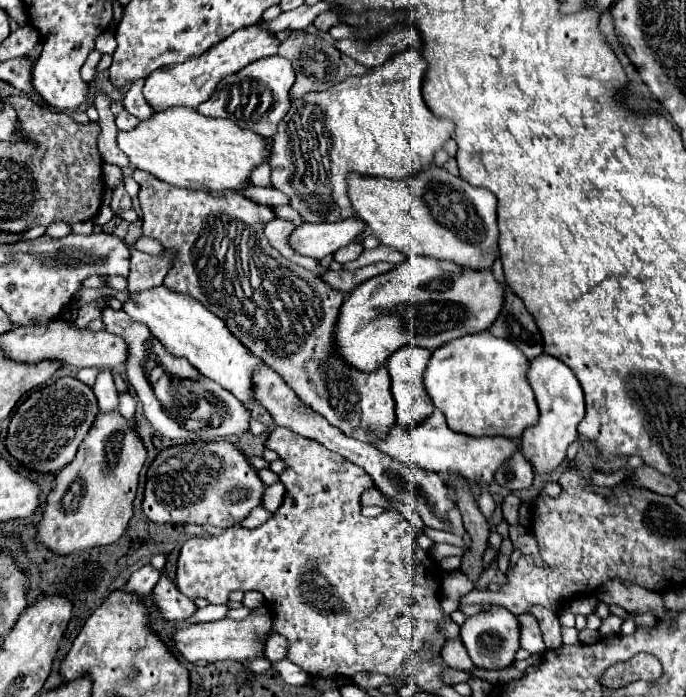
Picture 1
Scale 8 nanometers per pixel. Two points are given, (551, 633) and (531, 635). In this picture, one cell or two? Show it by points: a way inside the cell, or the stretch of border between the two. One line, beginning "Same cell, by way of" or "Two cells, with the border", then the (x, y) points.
Two cells, with the border (528, 613), (532, 614), (532, 616), (534, 616), (534, 618), (538, 620), (546, 649)

